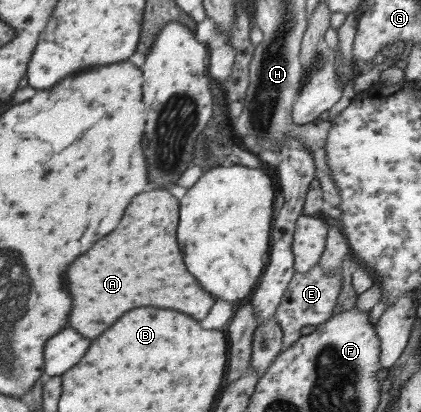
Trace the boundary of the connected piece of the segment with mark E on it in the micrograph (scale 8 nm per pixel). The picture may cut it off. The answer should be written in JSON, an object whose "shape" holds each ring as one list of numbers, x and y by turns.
{"shape":[[320,263,316,264,310,272,304,274,294,273,288,288,284,290,284,296,280,298,276,310,275,317,283,332,281,351,302,336,300,335,302,328,306,326,318,327,335,316,334,307,336,307,336,300,342,289,342,279,341,273,328,274,328,272,324,272]]}

